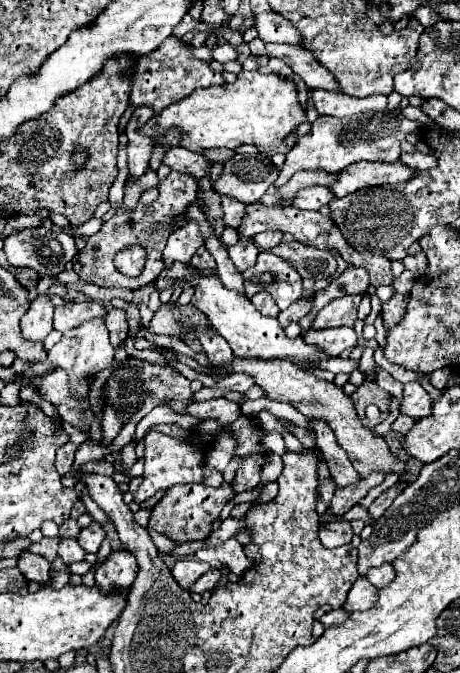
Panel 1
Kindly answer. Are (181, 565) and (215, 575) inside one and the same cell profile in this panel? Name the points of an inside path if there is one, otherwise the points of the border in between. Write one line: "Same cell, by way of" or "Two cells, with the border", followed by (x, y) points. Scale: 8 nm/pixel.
Two cells, with the border (189, 591), (190, 588), (206, 572), (208, 572), (208, 570), (211, 570), (211, 568)

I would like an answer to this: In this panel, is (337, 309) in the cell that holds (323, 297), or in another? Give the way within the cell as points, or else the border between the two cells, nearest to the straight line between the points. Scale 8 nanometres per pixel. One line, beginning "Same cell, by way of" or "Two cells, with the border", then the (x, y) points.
Two cells, with the border (312, 329), (312, 324), (318, 312), (326, 304), (342, 296), (362, 295)

